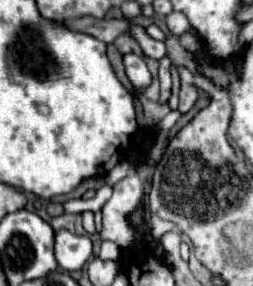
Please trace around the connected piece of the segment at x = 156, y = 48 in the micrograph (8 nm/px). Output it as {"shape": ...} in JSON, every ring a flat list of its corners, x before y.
{"shape":[[134,27,134,29,130,29,130,33,136,37,136,41,140,43,140,47,142,47,142,51,144,51,144,55,146,57,150,57,150,59,162,59,164,57,164,43,162,41,154,41,154,39,150,39,146,33,144,33,144,27]]}

